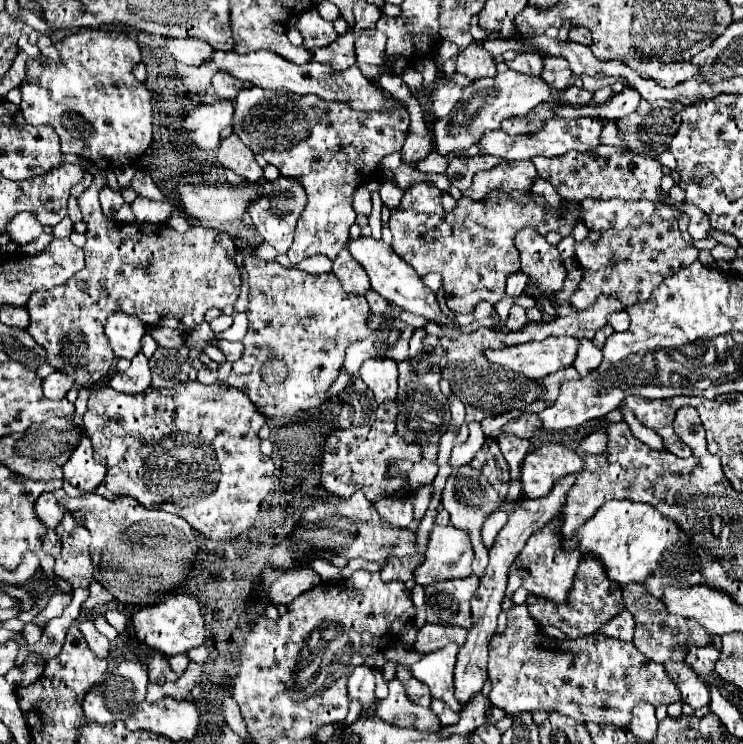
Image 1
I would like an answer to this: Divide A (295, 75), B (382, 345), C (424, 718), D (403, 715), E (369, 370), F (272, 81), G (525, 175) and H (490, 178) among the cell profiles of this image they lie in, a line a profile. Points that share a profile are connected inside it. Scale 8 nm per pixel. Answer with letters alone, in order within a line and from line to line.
A F
B
C D
E
G H

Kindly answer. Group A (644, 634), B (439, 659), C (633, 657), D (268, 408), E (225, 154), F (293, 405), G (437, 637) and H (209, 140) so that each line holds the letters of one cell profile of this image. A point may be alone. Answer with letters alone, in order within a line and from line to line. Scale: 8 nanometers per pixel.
A
B
C
D F
E
G
H

